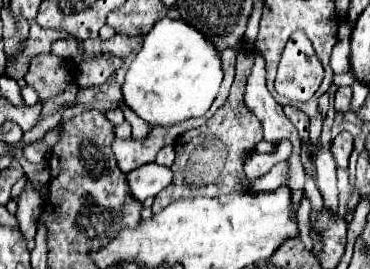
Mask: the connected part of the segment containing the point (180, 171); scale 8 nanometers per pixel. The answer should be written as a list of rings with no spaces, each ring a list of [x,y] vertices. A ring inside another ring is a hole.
[[[240,54],[236,62],[236,78],[230,90],[230,100],[216,110],[212,120],[206,124],[184,132],[174,142],[176,160],[172,164],[174,180],[170,184],[170,196],[156,196],[156,202],[152,206],[152,212],[160,212],[166,204],[180,200],[180,198],[194,198],[194,196],[220,196],[230,194],[236,190],[242,190],[242,152],[254,150],[254,146],[263,139],[263,129],[260,120],[246,108],[244,104],[244,86],[246,78],[252,68],[252,54]],[[228,118],[232,124],[228,124]]]

